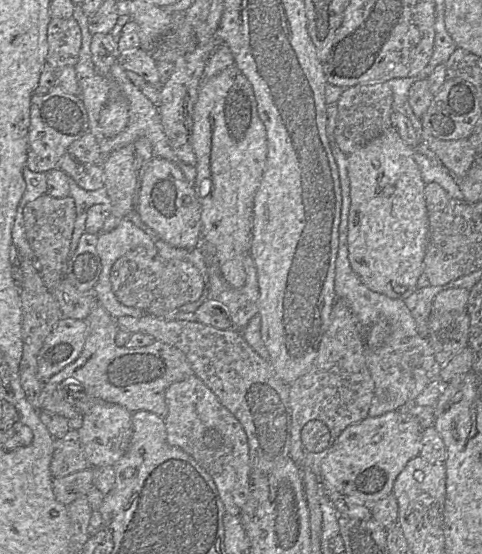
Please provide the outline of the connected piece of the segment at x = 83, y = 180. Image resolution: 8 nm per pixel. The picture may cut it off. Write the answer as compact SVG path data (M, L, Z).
M66 152L58 161L57 168L70 176L84 190L95 191L104 187L101 165L83 162Z

